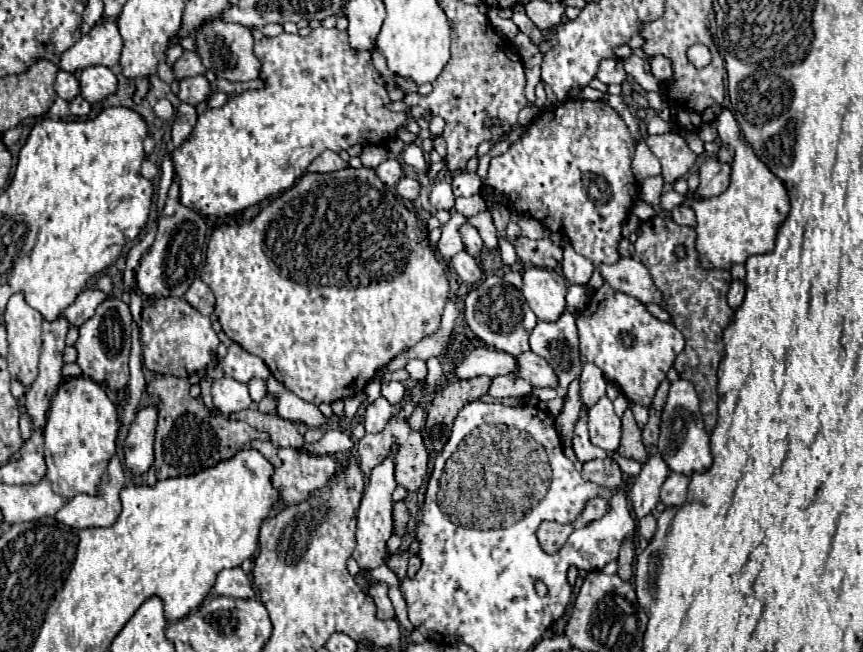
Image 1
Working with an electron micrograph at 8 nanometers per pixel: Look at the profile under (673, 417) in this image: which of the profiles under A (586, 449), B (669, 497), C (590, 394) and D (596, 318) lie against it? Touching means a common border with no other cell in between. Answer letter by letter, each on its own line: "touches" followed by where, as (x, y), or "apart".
A: apart
B: touches (680, 474)
C: apart
D: touches (659, 430)

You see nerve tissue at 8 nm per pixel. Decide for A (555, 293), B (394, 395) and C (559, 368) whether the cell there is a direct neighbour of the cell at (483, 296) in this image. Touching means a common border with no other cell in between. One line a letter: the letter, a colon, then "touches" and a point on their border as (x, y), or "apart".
A: touches (527, 305)
B: apart
C: touches (529, 335)

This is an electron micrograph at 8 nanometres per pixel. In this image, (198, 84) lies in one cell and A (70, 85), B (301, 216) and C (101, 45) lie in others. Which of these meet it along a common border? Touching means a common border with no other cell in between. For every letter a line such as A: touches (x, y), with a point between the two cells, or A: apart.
A: apart
B: apart
C: apart

